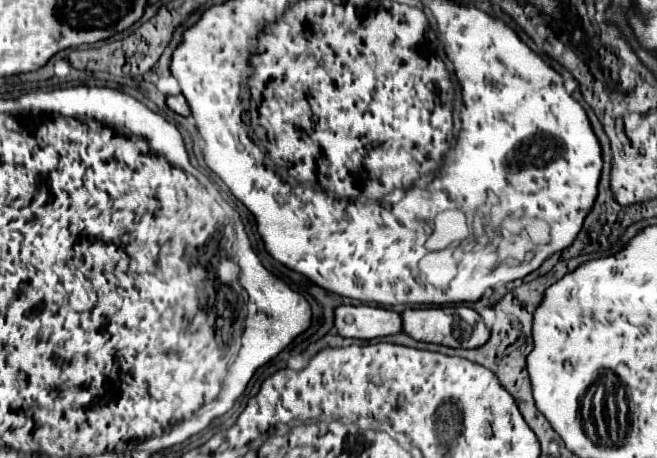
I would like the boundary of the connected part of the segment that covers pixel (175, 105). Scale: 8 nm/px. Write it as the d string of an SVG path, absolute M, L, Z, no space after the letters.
M178 94L178 96L168 96L168 98L166 98L166 104L168 104L168 108L172 108L176 114L180 114L180 116L190 116L190 106L188 106L188 102L186 102L186 98L184 98L182 94Z

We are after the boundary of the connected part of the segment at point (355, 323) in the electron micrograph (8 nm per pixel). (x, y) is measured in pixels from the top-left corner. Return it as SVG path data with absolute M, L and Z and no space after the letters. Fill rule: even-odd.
M340 306L336 308L336 330L346 338L374 340L402 332L402 316L380 306Z

